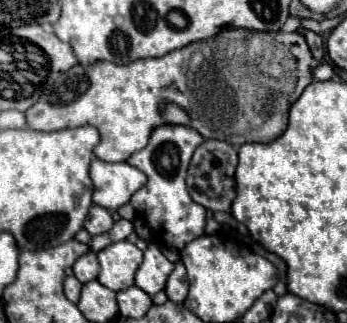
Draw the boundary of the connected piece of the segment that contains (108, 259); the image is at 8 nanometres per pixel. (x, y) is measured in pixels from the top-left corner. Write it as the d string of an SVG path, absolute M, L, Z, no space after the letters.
M117 241L97 253L101 271L97 281L113 291L123 291L135 283L135 271L143 261L143 251L131 241Z

